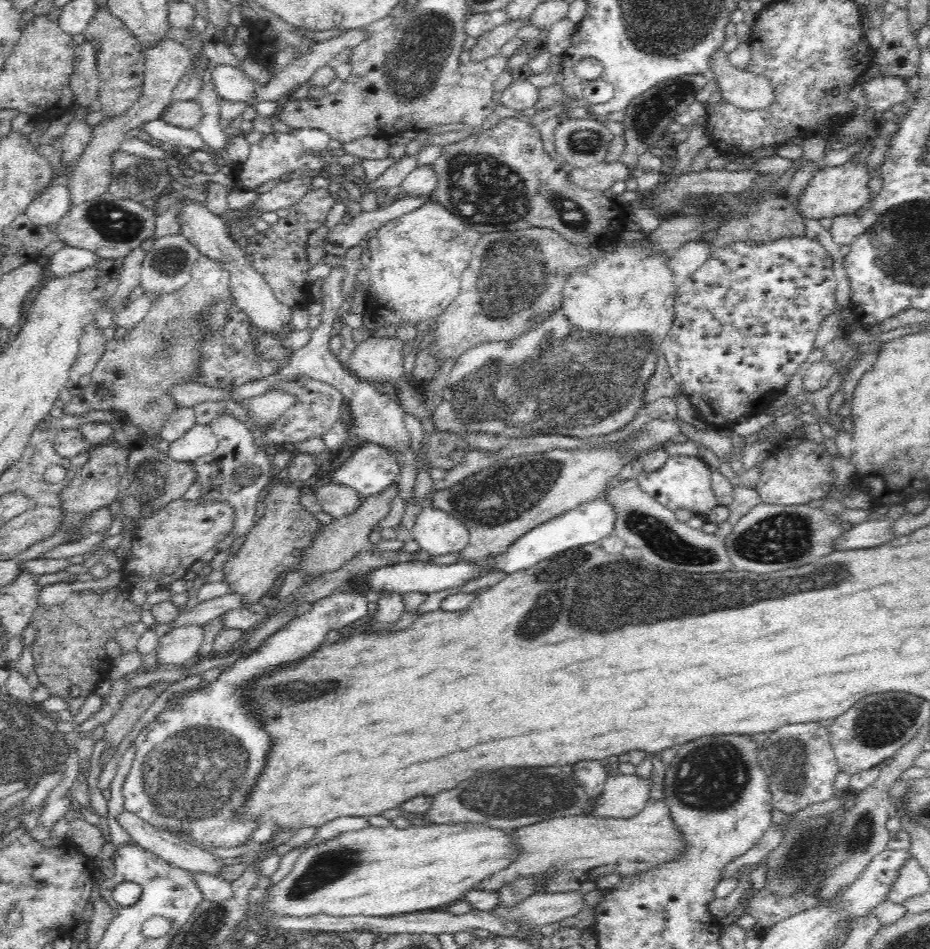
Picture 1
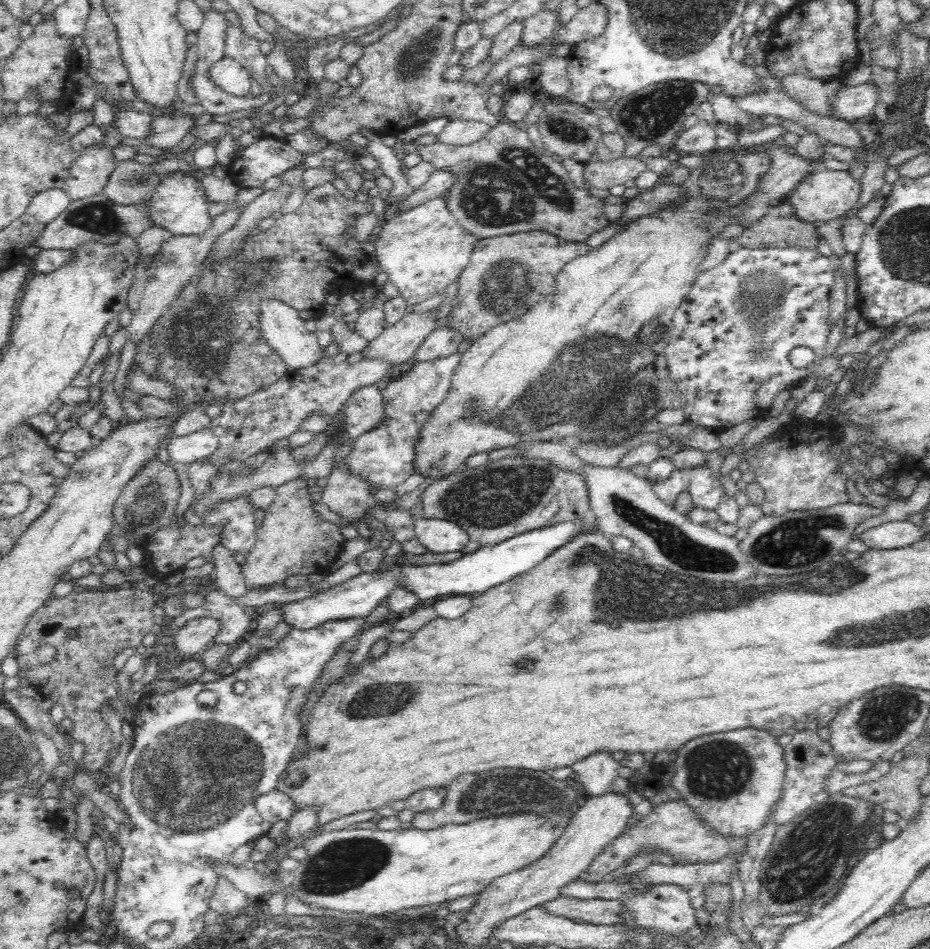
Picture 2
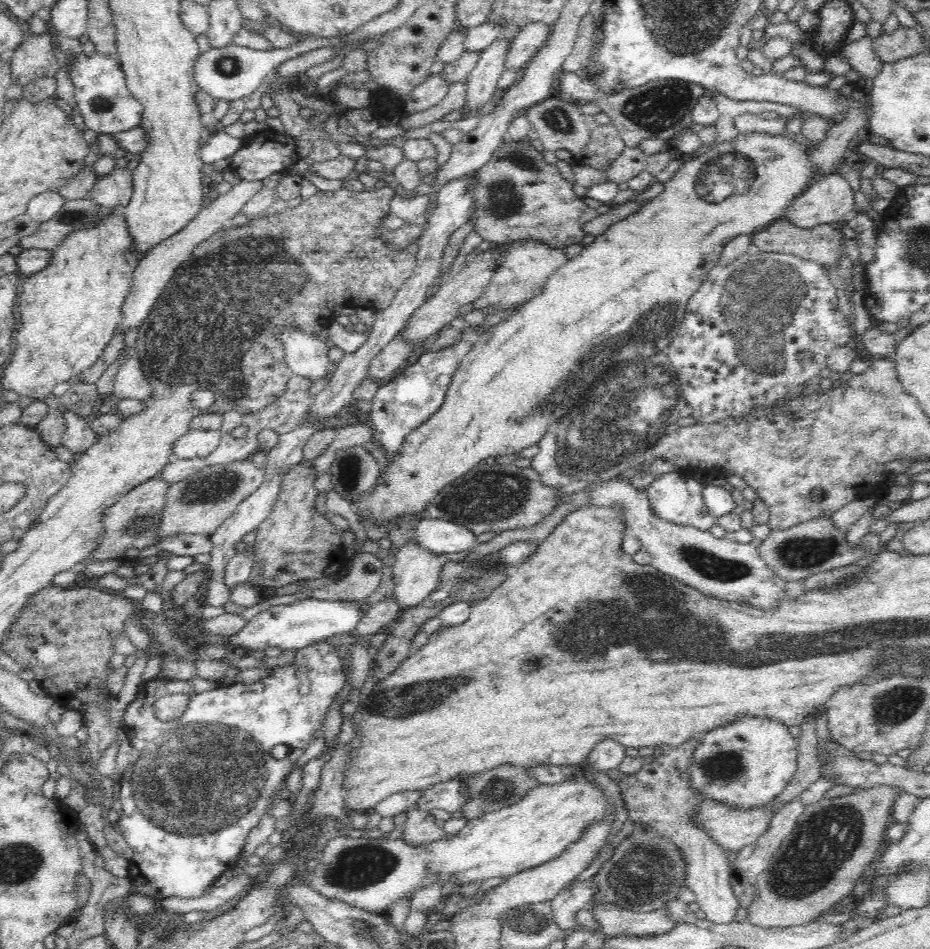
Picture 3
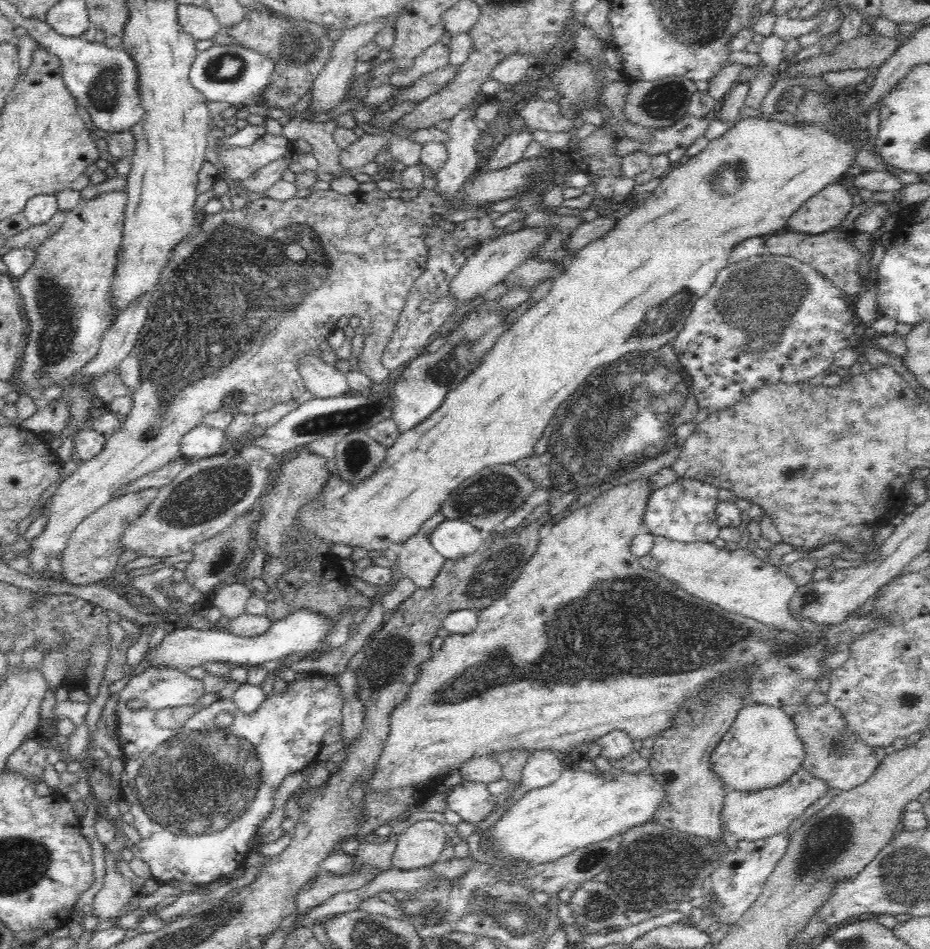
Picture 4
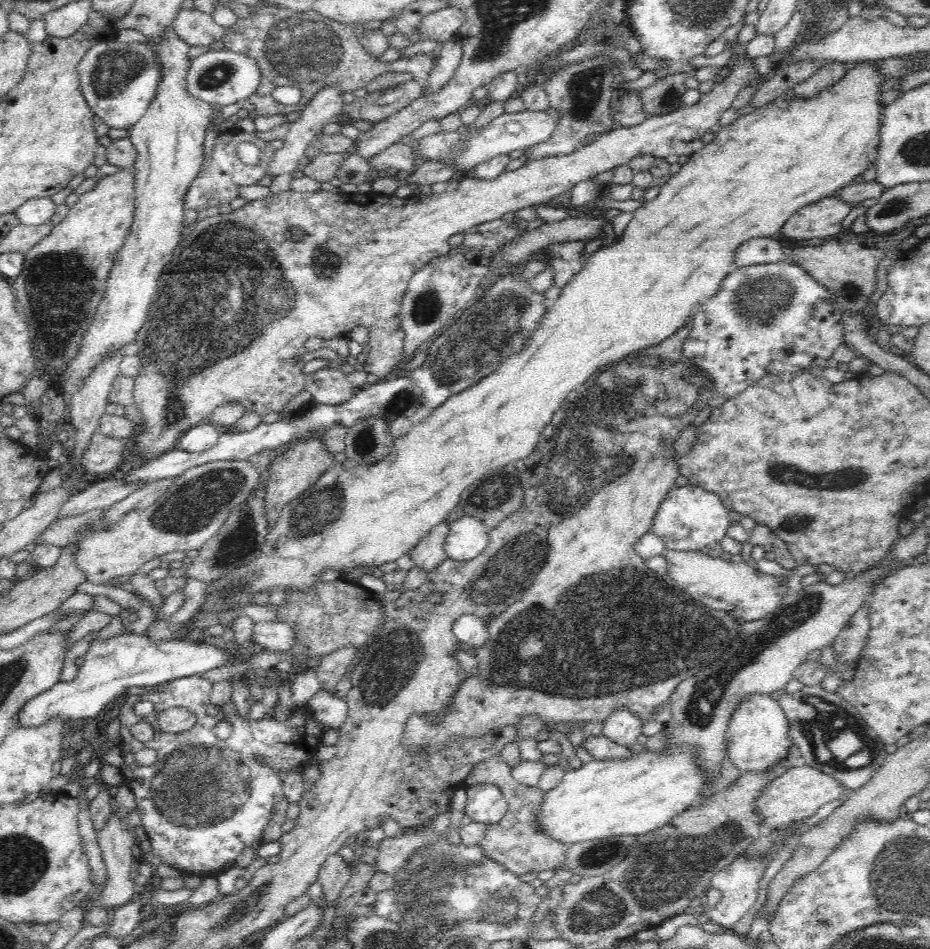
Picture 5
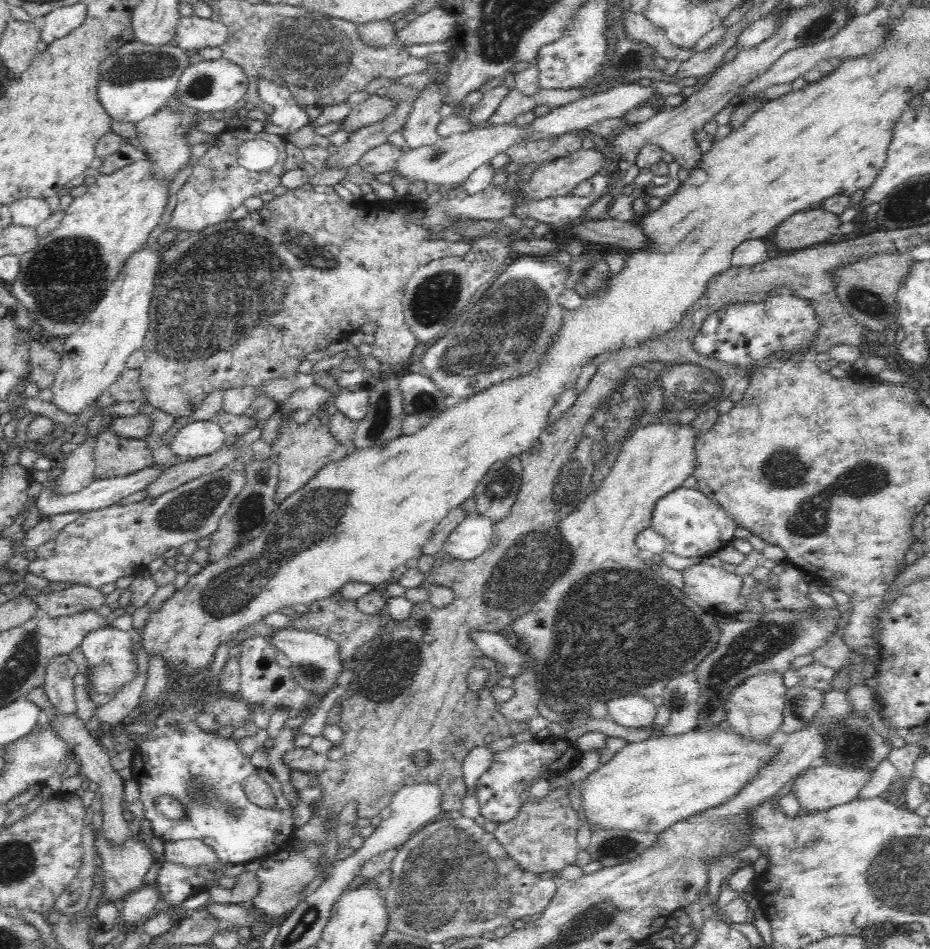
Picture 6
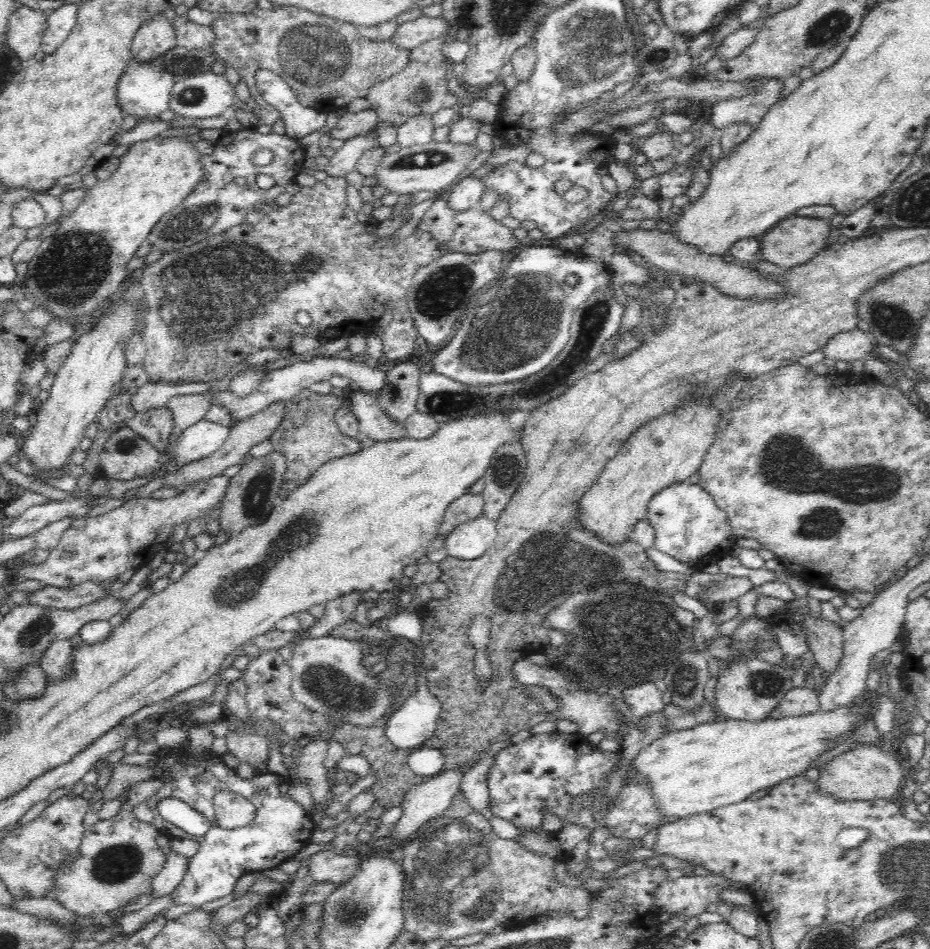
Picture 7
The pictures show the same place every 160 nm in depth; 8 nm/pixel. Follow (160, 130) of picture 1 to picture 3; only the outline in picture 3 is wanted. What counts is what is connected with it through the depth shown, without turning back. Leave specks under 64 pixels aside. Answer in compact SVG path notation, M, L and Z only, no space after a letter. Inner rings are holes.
M81 52L75 59L66 56L69 78L75 85L76 111L90 130L98 134L116 134L136 128L142 122L143 106L132 97L121 64L112 56L95 52L86 57Z

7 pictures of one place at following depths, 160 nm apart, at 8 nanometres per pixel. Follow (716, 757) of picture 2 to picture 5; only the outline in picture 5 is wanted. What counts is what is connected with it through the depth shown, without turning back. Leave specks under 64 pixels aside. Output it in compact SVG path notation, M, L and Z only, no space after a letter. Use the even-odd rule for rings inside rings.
M748 694L734 710L726 732L727 756L743 773L764 773L786 760L793 746L787 716L778 700L768 694Z

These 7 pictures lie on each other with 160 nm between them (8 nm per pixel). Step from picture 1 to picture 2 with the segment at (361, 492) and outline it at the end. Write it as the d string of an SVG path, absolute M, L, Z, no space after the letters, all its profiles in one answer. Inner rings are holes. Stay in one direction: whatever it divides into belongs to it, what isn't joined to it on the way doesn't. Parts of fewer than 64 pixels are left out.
M456 352L433 362L416 362L409 372L392 380L382 390L386 418L380 426L356 438L352 452L345 458L350 474L367 480L378 489L393 489L412 474L420 430L438 405L444 402L461 358L462 354Z

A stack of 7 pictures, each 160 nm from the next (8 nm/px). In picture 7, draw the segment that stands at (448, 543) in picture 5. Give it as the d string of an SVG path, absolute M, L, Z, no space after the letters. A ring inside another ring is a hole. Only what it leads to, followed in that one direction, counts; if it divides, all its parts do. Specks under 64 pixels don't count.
M483 514L458 525L445 538L447 553L463 561L480 558L497 536L497 521Z

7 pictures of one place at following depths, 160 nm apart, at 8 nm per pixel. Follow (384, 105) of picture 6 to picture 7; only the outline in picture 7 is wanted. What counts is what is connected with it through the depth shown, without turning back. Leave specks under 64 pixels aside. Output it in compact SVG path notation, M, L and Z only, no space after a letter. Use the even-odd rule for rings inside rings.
M373 109L362 110L357 113L346 112L339 118L336 126L329 130L329 133L332 139L346 141L376 128L378 122L377 112Z

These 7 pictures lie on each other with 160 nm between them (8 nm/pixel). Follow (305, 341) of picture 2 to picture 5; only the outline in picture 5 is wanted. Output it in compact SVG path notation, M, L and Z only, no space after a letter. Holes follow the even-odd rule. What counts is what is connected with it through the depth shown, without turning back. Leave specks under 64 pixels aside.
M326 367L305 376L305 391L313 396L316 403L335 405L347 401L358 390L349 382L346 374Z

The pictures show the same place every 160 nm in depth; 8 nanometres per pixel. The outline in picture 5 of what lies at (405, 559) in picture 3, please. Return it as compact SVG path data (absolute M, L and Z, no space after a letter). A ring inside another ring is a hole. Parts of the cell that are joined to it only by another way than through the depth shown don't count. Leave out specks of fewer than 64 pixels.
M445 521L433 526L408 553L416 568L426 573L440 566L448 557L444 548L444 541L449 533L449 524Z

